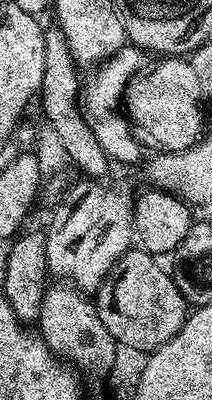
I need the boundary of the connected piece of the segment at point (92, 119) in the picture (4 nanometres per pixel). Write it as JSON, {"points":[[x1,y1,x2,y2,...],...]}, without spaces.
{"points":[[129,43,120,49,115,55,108,57,106,61,100,62,92,70,93,74,83,81,83,112,85,122,89,124,89,130,99,139,99,147,114,162,121,165,133,165,141,157,143,146,135,139,133,128,129,125,126,114,123,112,123,98,125,95,125,84,135,72,137,60,143,57,142,50,136,45]]}

